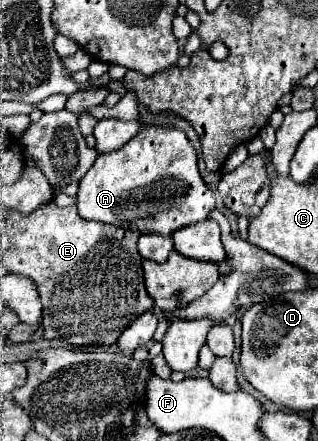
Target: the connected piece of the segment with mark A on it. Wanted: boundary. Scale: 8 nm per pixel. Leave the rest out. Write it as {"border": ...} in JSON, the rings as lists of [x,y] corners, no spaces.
{"border":[[[145,126],[123,148],[99,154],[77,192],[81,218],[137,228],[141,234],[169,236],[183,226],[203,222],[213,208],[215,196],[199,176],[195,148],[175,128]]]}

